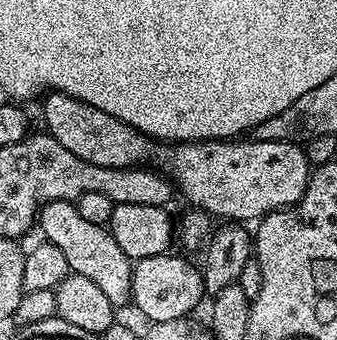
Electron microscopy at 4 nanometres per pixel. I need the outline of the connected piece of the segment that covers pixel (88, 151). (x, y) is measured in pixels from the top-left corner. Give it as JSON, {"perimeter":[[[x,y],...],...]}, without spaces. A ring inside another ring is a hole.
{"perimeter":[[[48,91],[43,96],[44,123],[47,134],[62,145],[62,149],[70,149],[74,157],[82,157],[82,161],[90,161],[90,165],[103,167],[138,167],[151,165],[172,180],[175,190],[189,199],[193,208],[207,211],[209,216],[220,218],[220,221],[259,221],[272,211],[282,211],[292,207],[306,193],[310,178],[310,164],[303,146],[286,141],[262,141],[255,137],[233,137],[230,139],[197,139],[195,143],[174,143],[157,141],[149,135],[143,135],[138,129],[126,125],[126,121],[118,121],[110,113],[102,109],[94,109],[94,105],[86,105],[86,101],[78,101],[61,91]]]}

